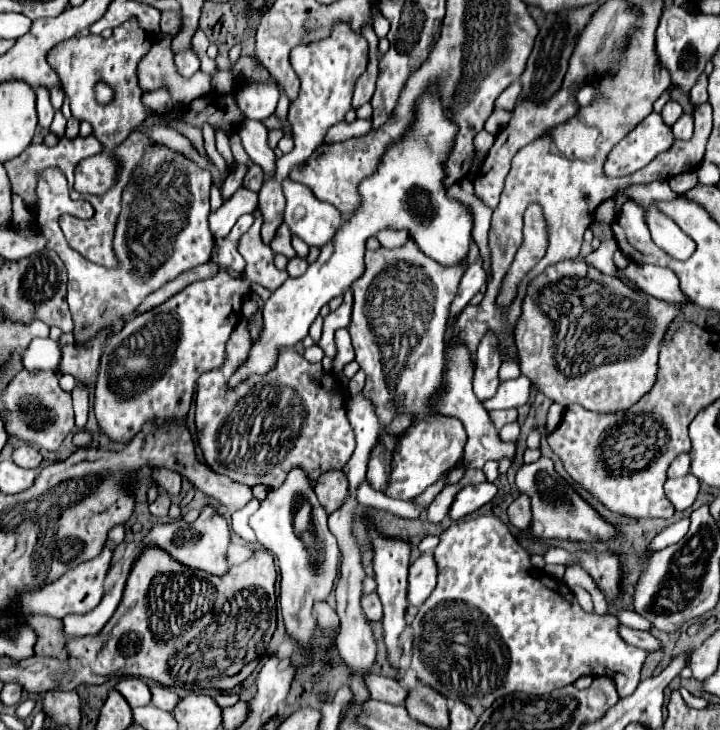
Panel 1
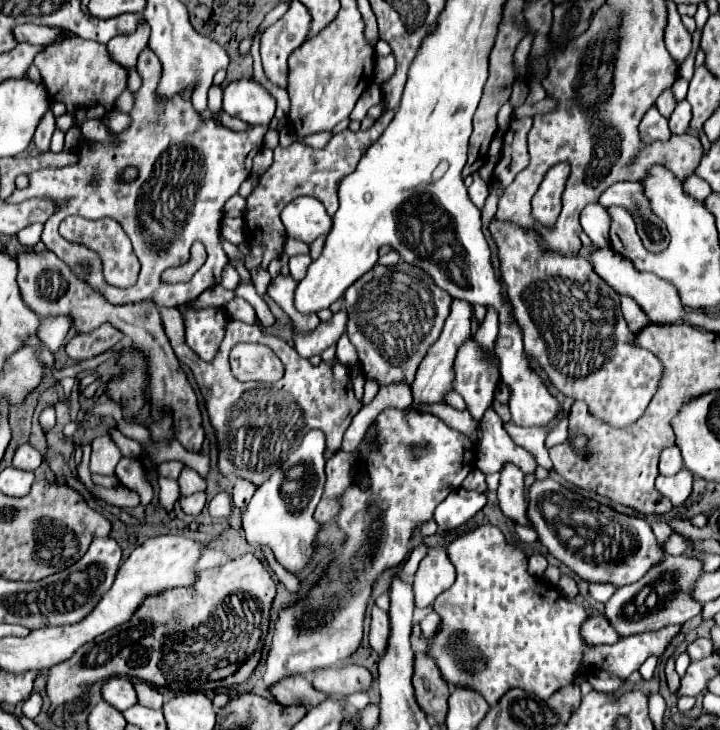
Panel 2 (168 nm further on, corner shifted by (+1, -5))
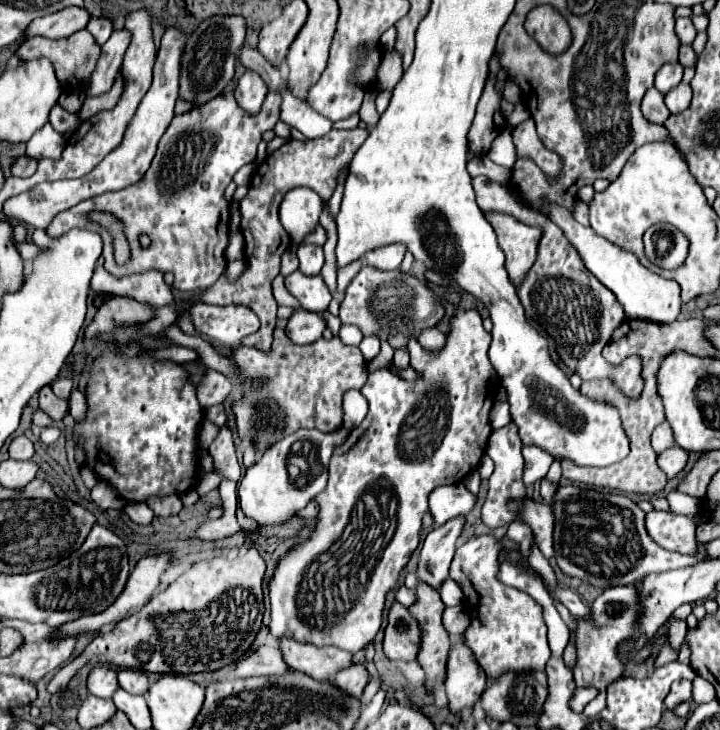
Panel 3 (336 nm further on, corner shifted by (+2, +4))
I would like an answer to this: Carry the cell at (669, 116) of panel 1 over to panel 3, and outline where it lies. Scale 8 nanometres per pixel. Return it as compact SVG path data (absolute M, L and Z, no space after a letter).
M663 63L661 69L655 75L655 87L661 93L665 93L671 87L679 85L681 83L681 77L683 77L683 65L681 63Z

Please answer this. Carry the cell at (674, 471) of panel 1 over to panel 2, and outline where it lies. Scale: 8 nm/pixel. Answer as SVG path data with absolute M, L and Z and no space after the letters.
M676 446L666 448L660 456L660 474L662 476L674 476L684 468L684 460L680 456L680 450Z

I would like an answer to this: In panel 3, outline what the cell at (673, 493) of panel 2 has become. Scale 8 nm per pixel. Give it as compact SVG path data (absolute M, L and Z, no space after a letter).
M673 445L673 447L665 449L665 451L657 457L657 463L659 463L659 467L663 469L663 473L671 479L671 477L675 477L675 475L685 467L685 463L687 463L687 451L681 449L679 445Z

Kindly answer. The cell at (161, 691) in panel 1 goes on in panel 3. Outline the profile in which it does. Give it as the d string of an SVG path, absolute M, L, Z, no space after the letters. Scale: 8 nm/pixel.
M133 669L117 671L117 681L121 689L133 695L143 695L145 687L149 687L149 679L141 671L133 671Z

